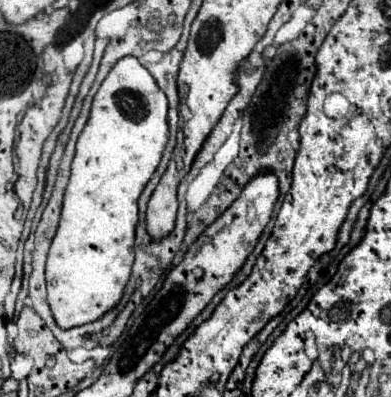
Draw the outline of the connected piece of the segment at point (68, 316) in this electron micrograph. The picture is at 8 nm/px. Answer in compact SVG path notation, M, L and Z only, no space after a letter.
M119 59L101 83L93 99L87 125L77 139L77 151L71 163L71 179L65 189L59 229L51 241L47 257L47 303L61 329L71 329L101 319L123 297L135 257L133 241L137 225L137 199L161 161L167 137L169 127L165 93L157 87L153 75L139 63L139 59Z

